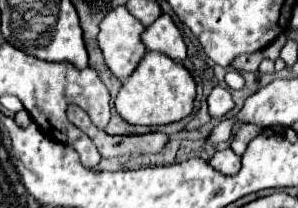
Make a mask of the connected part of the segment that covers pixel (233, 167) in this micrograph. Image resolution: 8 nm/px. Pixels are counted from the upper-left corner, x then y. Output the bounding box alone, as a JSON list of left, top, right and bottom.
[210,150,240,174]

